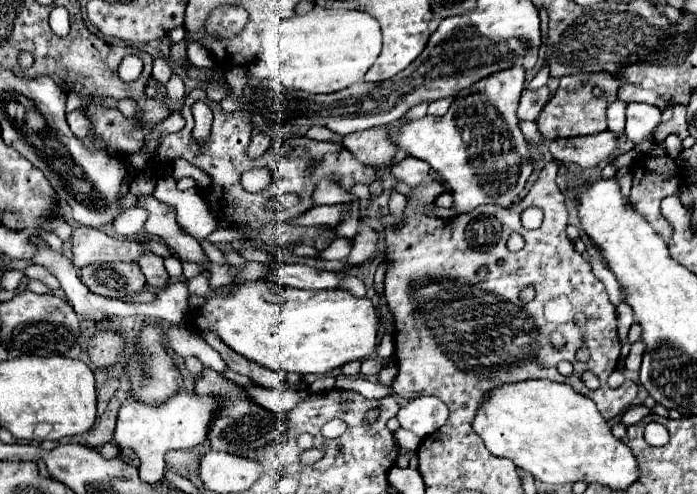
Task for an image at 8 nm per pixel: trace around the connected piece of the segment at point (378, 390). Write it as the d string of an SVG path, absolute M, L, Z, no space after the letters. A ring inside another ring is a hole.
M338 377L336 389L352 389L352 391L362 393L368 399L380 399L380 397L390 395L390 387L382 387L360 377Z

